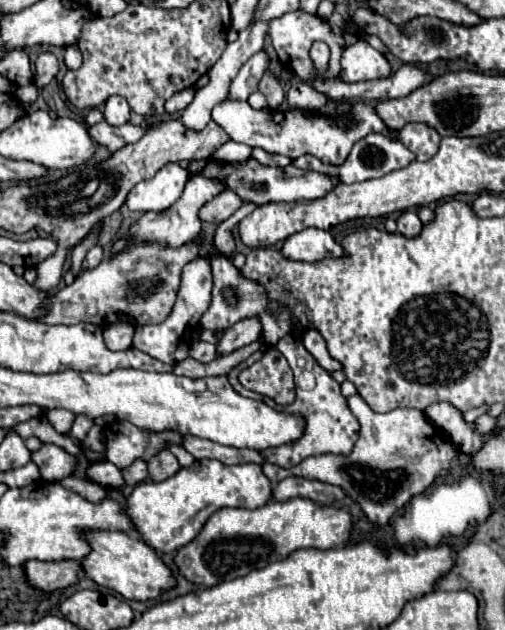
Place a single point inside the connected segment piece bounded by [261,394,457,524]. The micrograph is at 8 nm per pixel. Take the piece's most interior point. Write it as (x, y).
(399, 453)

